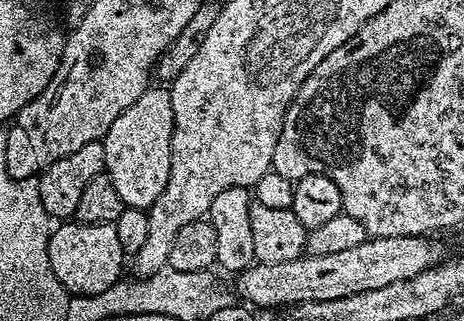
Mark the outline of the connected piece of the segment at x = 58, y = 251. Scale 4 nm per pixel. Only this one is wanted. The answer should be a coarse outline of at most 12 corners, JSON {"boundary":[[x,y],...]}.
{"boundary":[[63,221],[47,260],[71,295],[105,293],[125,256],[113,223]]}

